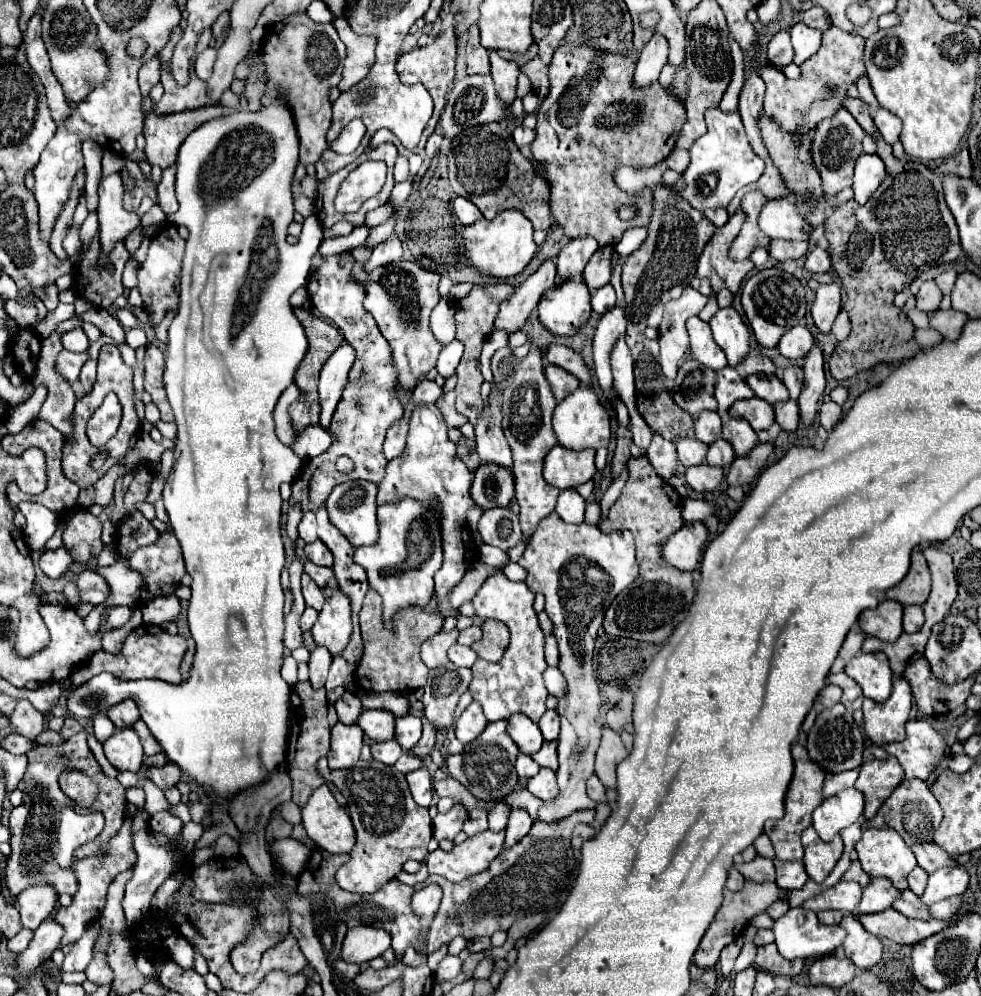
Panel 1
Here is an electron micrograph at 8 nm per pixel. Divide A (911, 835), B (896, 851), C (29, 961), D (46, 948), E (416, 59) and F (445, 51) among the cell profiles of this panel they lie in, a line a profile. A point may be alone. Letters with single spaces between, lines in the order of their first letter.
A
B
C D
E F

